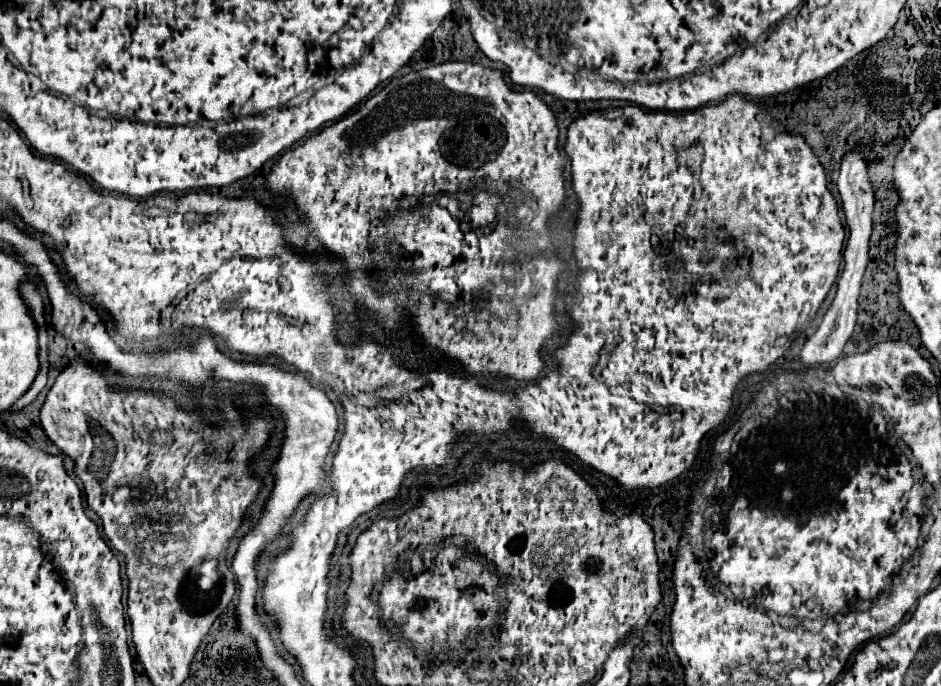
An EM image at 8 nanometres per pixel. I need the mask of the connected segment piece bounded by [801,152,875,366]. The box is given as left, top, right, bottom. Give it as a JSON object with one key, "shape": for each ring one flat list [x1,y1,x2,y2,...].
{"shape":[[851,152,843,158,841,164,841,174,837,180,839,186,839,194,841,194,841,202,843,202,843,212,847,218,847,226,849,226,849,240,847,246,843,250,843,272,837,280,837,294,835,300,831,304,831,308,825,312,817,332,813,336,807,338,803,350,801,350,801,360,803,366,819,366,819,364,831,364,835,362,841,352,845,342,849,340,853,328,855,328,855,314,857,314,857,296,859,296,859,286,861,286,861,278,867,266,867,252,869,252,869,238,871,238,871,214,873,214,873,186,867,178,867,164,863,160,861,154]]}

